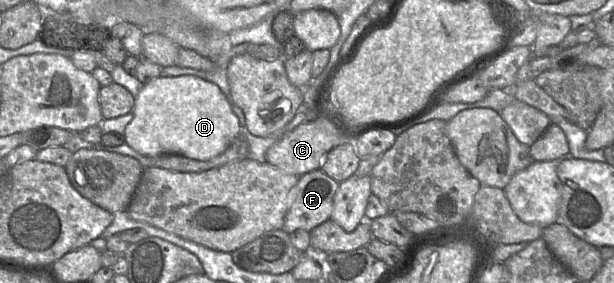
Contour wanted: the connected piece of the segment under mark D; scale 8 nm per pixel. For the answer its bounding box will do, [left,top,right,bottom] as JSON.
[125,76,240,160]

